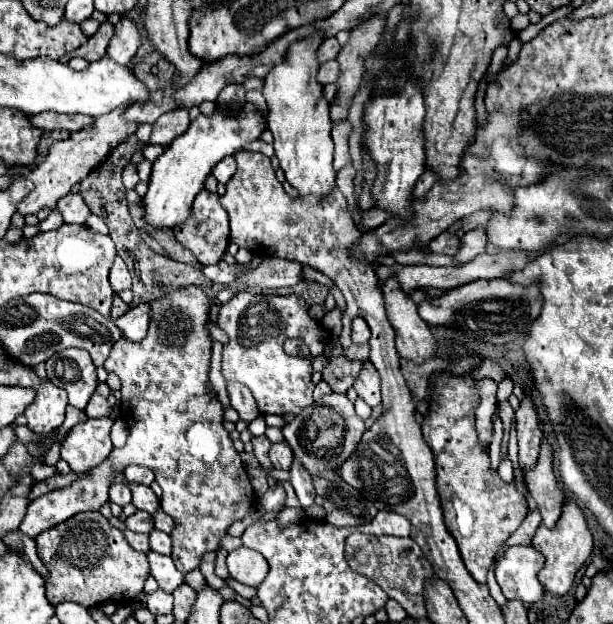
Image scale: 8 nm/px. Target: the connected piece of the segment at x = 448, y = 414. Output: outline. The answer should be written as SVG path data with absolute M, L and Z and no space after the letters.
M439 378L431 394L429 416L423 420L423 438L433 450L437 492L445 516L445 526L457 540L461 558L469 574L487 584L487 572L495 560L497 550L525 520L527 504L513 484L505 484L497 472L489 468L489 450L479 446L475 432L475 406L479 394L475 382L469 378Z

